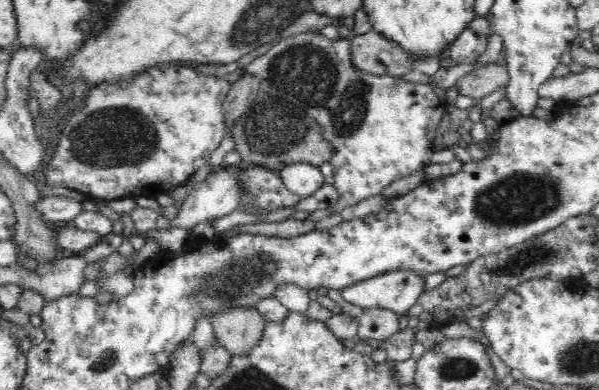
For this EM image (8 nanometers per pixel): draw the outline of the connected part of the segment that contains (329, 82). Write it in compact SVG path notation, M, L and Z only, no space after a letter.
M304 33L282 38L273 42L272 47L266 53L254 59L248 65L247 70L250 76L258 77L261 92L265 92L268 96L273 96L276 100L284 101L297 109L303 110L315 122L321 125L322 138L326 142L329 142L333 148L329 163L333 166L334 185L339 192L338 202L333 207L329 207L330 215L342 214L344 208L354 206L354 204L358 204L358 202L362 202L362 200L366 200L366 198L370 198L370 196L374 196L375 194L380 194L380 191L384 190L388 184L392 184L394 180L420 171L423 168L423 164L429 161L432 153L435 152L434 148L432 148L432 140L434 140L436 130L438 130L442 116L446 112L446 100L440 99L429 83L408 82L403 77L373 75L356 69L354 63L352 63L352 55L350 55L350 39L340 38L338 40L331 40L320 33Z

